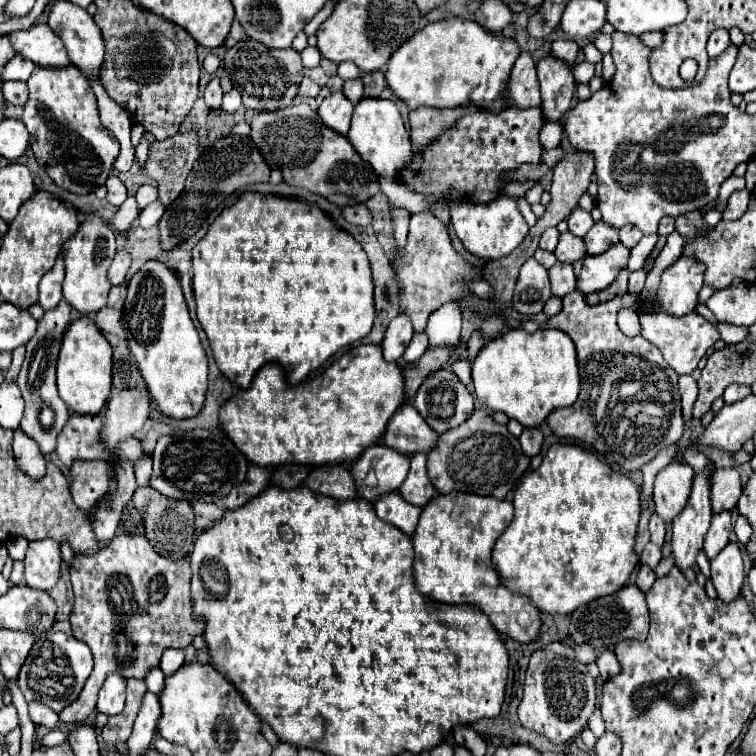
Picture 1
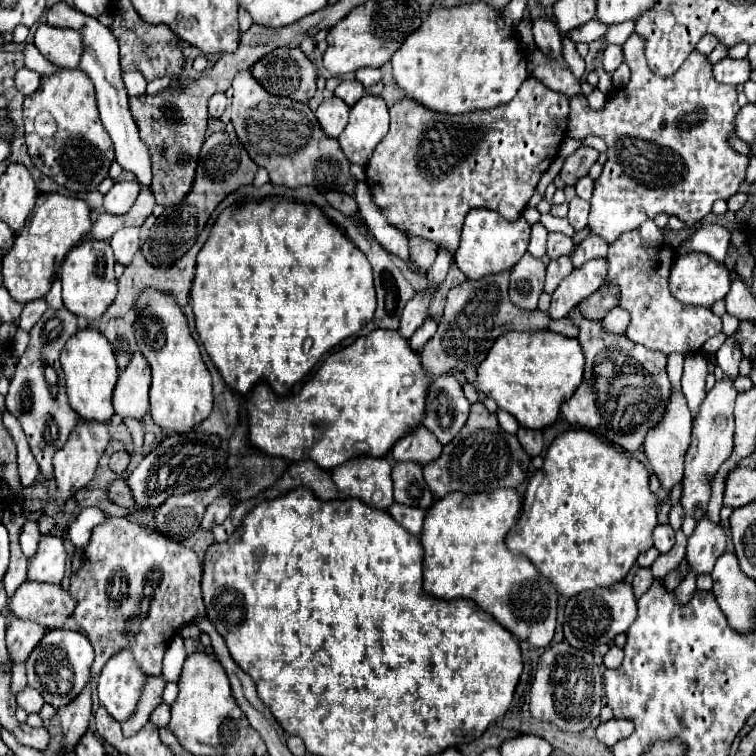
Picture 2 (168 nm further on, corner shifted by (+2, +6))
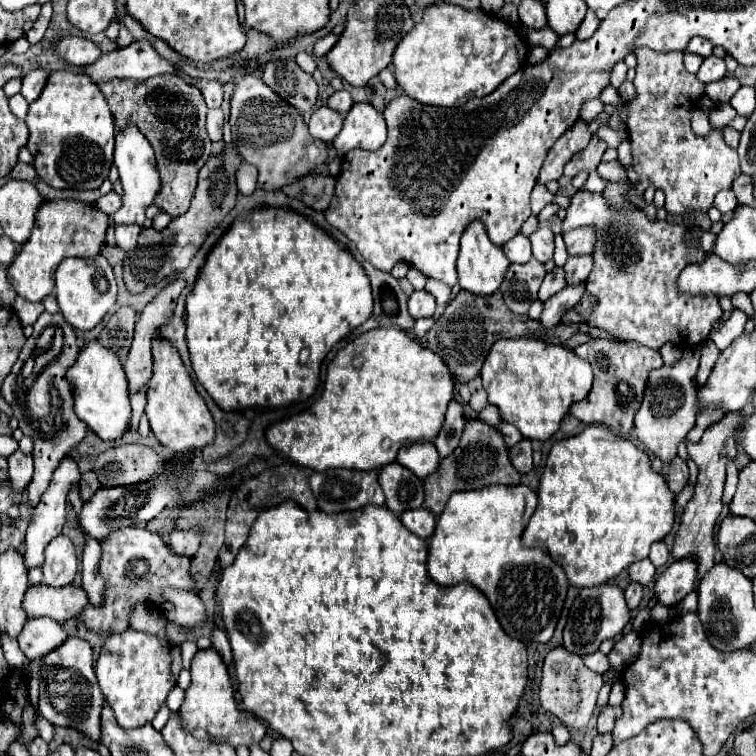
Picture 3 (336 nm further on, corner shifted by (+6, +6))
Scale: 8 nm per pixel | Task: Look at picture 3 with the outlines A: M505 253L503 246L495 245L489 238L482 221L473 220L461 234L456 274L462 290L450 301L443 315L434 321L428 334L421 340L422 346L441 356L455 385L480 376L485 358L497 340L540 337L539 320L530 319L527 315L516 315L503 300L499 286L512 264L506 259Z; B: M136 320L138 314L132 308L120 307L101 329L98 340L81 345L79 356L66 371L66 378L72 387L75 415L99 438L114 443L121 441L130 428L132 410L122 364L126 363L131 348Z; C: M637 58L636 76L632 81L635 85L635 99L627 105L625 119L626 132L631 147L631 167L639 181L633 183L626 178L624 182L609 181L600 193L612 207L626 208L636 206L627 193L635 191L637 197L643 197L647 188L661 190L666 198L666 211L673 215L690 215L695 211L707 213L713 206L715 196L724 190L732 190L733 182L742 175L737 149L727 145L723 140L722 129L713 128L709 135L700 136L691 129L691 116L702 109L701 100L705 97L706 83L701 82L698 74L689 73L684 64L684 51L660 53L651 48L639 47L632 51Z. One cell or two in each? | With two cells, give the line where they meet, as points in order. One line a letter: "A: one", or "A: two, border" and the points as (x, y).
A: two, border (462, 290), (483, 295), (491, 294), (498, 290)
B: two, border (98, 339), (111, 351), (122, 363)
C: one

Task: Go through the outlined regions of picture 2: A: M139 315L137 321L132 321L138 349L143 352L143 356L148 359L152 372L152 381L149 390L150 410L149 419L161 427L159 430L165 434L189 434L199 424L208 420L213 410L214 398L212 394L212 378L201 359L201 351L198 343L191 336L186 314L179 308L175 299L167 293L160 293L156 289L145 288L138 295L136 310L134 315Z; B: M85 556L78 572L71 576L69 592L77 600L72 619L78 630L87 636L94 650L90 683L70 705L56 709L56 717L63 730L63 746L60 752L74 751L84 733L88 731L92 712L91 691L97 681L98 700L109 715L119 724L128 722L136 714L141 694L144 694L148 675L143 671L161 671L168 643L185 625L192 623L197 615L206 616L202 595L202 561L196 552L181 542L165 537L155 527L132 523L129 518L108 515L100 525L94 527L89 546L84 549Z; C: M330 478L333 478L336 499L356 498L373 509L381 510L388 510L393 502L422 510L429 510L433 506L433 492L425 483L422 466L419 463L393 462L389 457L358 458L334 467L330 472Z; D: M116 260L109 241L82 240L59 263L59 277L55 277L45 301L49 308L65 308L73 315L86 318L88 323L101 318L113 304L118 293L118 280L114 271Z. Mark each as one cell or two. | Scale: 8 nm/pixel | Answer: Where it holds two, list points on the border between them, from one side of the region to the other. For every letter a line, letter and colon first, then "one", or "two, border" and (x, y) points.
A: one
B: two, border (143, 670), (127, 646), (115, 652), (104, 663), (98, 679)
C: two, border (393, 462), (390, 475), (394, 501)
D: two, border (59, 277), (61, 299), (64, 305)

